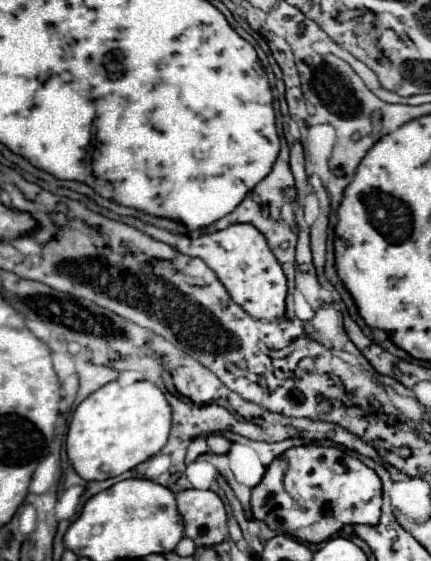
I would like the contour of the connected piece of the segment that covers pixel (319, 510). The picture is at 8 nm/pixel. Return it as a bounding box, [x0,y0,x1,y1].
[251,445,381,543]

